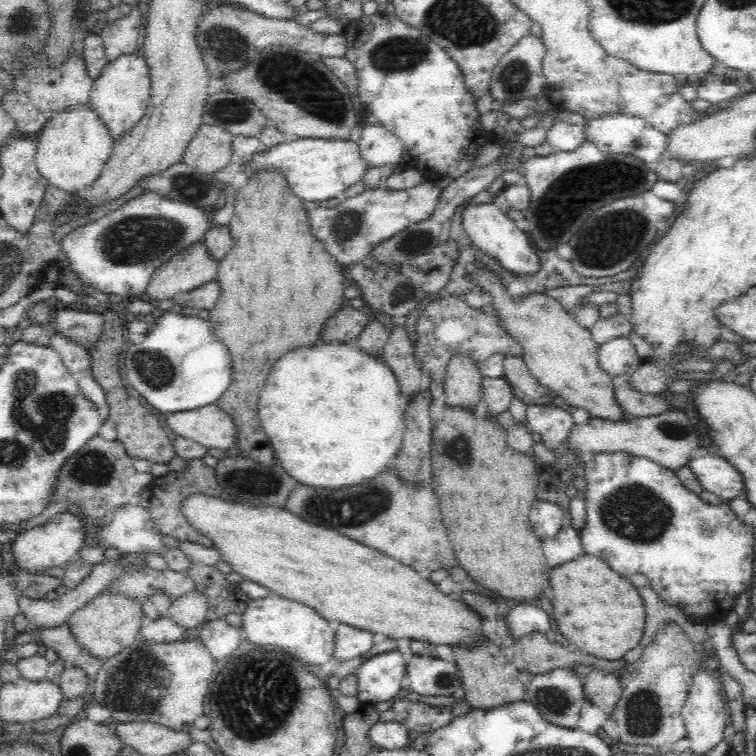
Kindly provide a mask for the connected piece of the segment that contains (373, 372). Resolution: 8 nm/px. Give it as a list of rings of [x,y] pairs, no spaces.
[[[320,341],[314,346],[306,346],[306,348],[294,348],[288,354],[284,354],[284,358],[280,358],[268,378],[266,378],[266,386],[259,390],[259,406],[258,418],[260,424],[268,439],[270,439],[271,449],[275,453],[276,461],[286,469],[297,483],[303,485],[316,486],[316,488],[340,488],[346,484],[360,484],[364,478],[372,478],[378,472],[382,472],[384,468],[391,466],[393,460],[401,448],[403,432],[405,428],[405,411],[406,401],[402,398],[400,386],[394,371],[383,360],[377,360],[372,354],[365,354],[358,348],[355,343],[329,343]]]

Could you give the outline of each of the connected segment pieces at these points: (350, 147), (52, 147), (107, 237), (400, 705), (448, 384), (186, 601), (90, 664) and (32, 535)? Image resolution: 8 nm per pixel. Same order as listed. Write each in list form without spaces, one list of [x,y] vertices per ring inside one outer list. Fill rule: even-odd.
[[[301,138],[290,143],[282,142],[254,154],[249,159],[252,173],[260,169],[278,169],[300,199],[320,202],[329,198],[341,197],[344,190],[364,178],[368,163],[362,159],[358,143],[341,138]]]
[[[90,103],[70,105],[54,114],[40,129],[36,142],[35,163],[40,176],[67,193],[89,187],[98,178],[111,155],[113,140],[106,124],[94,113]]]
[[[144,191],[122,204],[120,208],[93,222],[74,228],[64,236],[61,250],[64,250],[69,267],[74,271],[61,270],[57,282],[75,293],[82,293],[82,284],[88,284],[90,288],[106,294],[143,296],[154,271],[187,246],[202,240],[210,227],[210,221],[203,208],[175,201],[152,191]]]
[[[398,696],[392,700],[391,709],[395,712],[395,720],[409,731],[418,733],[434,732],[452,722],[454,716],[450,706],[432,706],[426,703],[402,699]]]
[[[454,354],[443,382],[446,406],[474,410],[481,400],[482,378],[479,365],[470,356]]]
[[[196,589],[188,594],[174,600],[168,609],[167,614],[177,625],[195,629],[199,624],[204,623],[207,615],[208,598]]]
[[[67,622],[45,630],[29,627],[25,631],[35,631],[36,642],[40,641],[46,648],[52,647],[52,649],[56,650],[57,658],[64,660],[64,664],[84,669],[89,680],[94,682],[98,671],[102,668],[102,660],[90,655],[90,653],[86,652],[86,649],[82,649],[82,646],[78,645],[74,635],[70,633]]]
[[[64,511],[49,518],[45,523],[27,528],[18,534],[18,538],[12,542],[9,555],[12,556],[21,570],[30,573],[46,572],[53,566],[65,567],[73,561],[80,548],[85,545],[86,524],[78,513]]]

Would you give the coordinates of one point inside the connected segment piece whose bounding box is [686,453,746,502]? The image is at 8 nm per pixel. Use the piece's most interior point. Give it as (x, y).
(715, 474)

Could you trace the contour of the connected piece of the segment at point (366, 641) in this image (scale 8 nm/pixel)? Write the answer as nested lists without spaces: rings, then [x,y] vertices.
[[[340,623],[334,634],[334,658],[335,662],[350,660],[352,658],[364,658],[366,652],[372,648],[373,633],[367,630],[357,629],[348,624]]]

